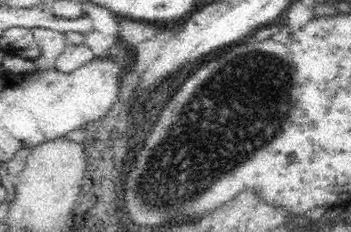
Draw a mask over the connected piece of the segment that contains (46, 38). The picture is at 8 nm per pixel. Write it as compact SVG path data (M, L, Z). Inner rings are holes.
M34 29L33 37L40 49L40 56L34 60L34 72L54 70L58 57L64 54L67 46L65 35L46 29Z

